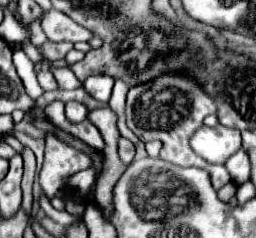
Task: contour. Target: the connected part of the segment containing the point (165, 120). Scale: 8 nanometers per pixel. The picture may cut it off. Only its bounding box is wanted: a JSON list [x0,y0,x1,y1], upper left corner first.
[126,76,230,190]

